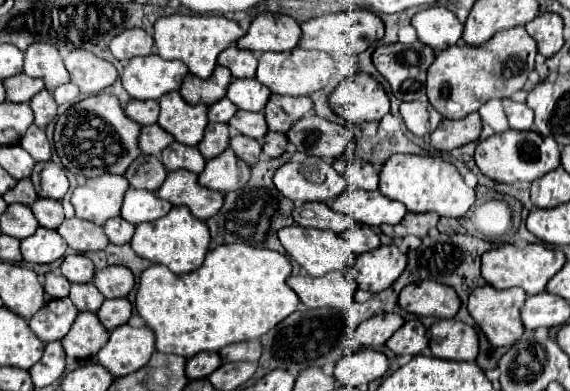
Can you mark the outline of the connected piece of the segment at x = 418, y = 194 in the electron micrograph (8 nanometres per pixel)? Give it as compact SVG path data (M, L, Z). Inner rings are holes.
M394 154L380 170L380 192L390 200L398 200L408 212L438 212L444 218L460 218L474 204L474 190L468 188L454 164L418 154Z

